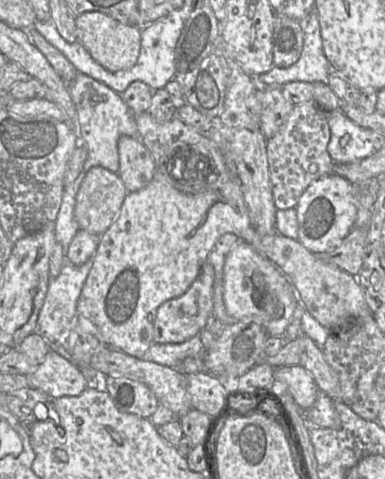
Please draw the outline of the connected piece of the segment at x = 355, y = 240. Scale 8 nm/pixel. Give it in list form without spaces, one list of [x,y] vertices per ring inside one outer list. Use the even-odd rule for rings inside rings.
[[[353,227],[336,248],[314,255],[356,276],[362,265],[366,236],[367,228]]]

